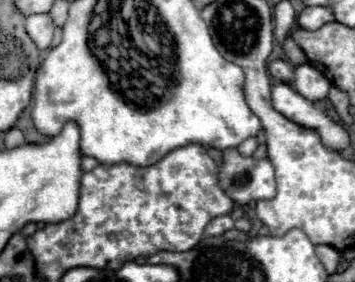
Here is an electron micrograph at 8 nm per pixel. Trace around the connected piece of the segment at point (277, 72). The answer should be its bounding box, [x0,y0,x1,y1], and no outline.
[270,60,294,84]

